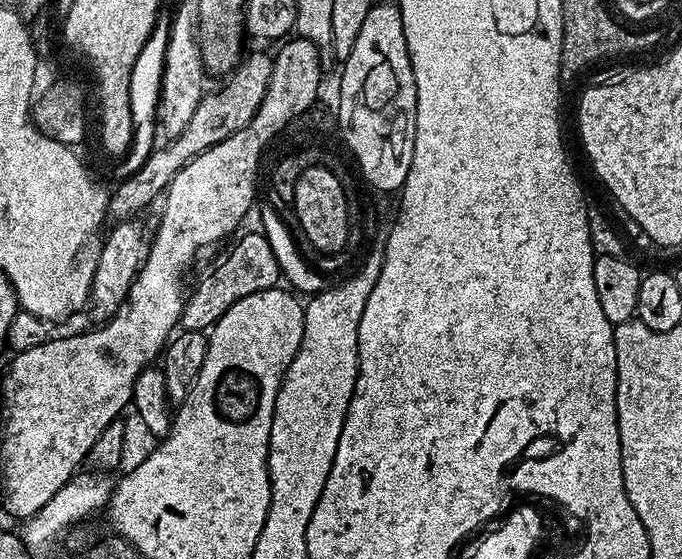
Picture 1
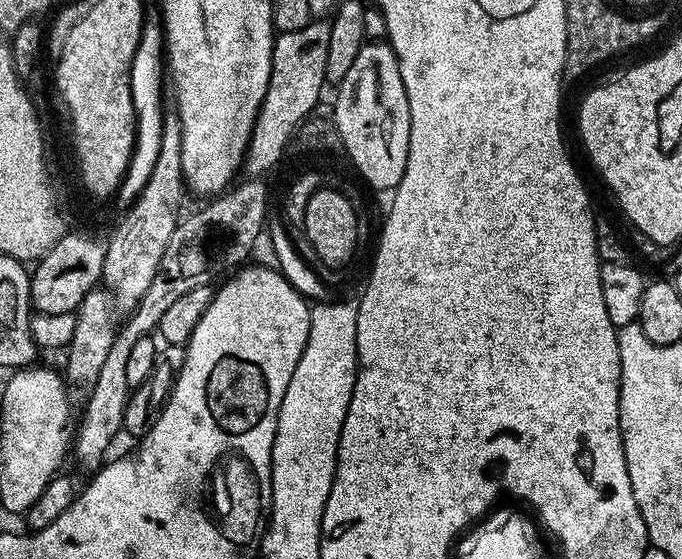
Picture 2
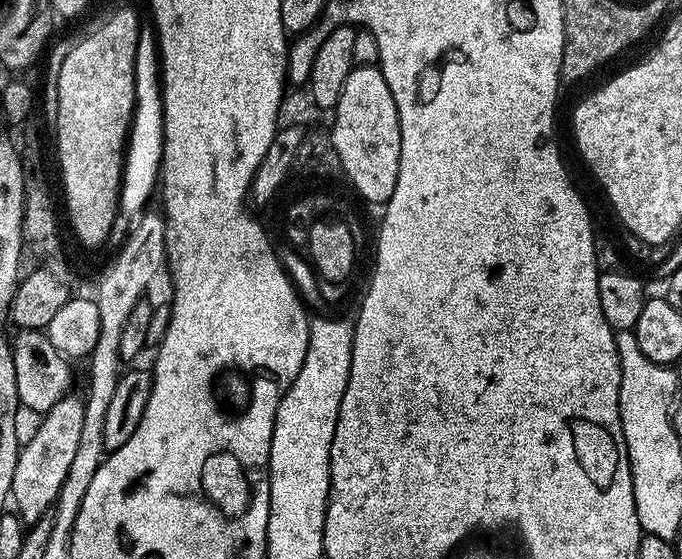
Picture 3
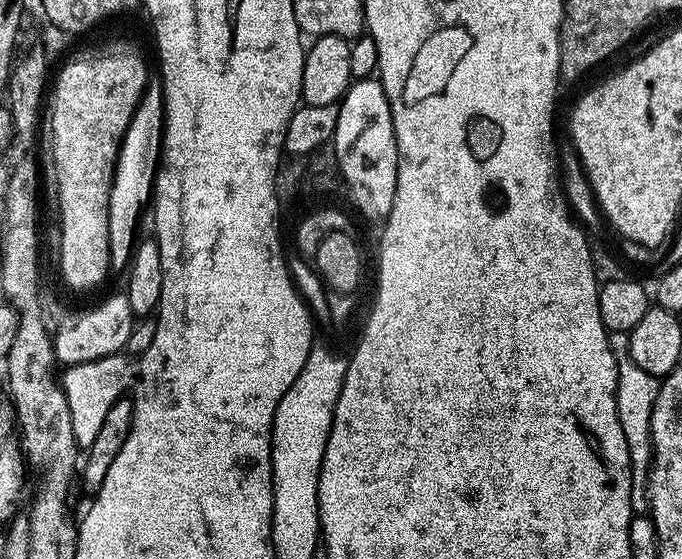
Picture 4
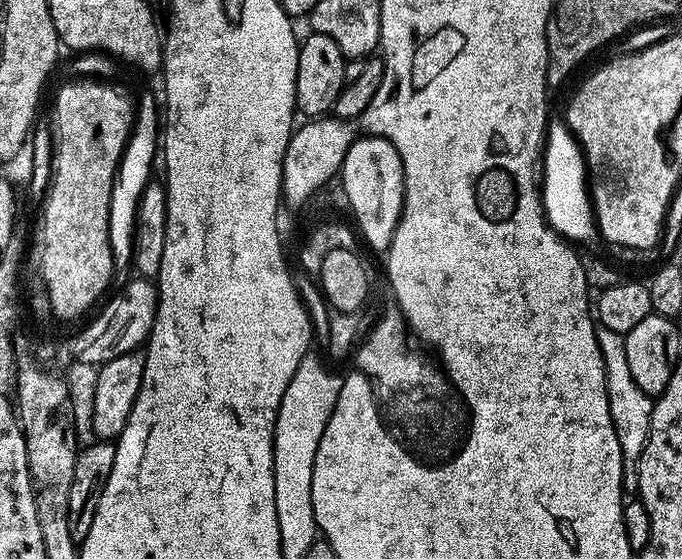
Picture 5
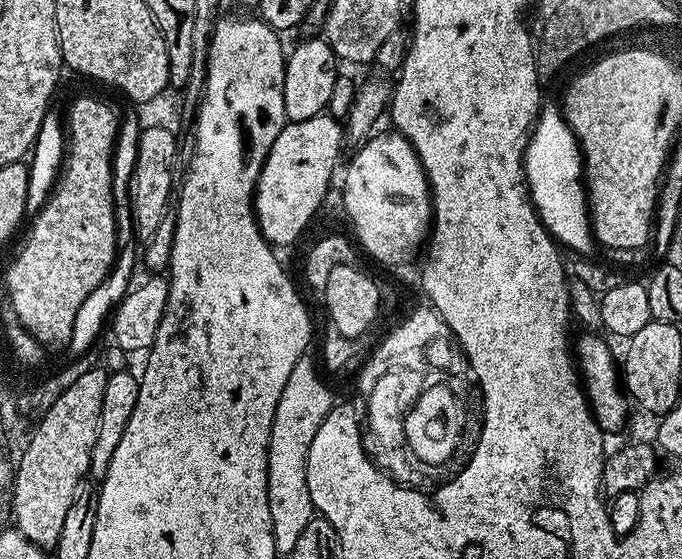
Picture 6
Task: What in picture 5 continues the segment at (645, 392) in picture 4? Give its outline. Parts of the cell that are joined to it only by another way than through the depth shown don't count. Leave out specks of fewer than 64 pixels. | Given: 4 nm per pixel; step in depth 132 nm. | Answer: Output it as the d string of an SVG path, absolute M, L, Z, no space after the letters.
M597 327L596 338L598 350L602 354L604 363L606 398L608 399L610 418L614 422L614 434L618 434L618 446L622 446L624 490L625 493L636 494L638 493L638 462L642 458L642 450L646 446L654 400L653 397L646 395L642 386L638 386L638 382L634 382L634 377L630 374L623 335L614 330Z

